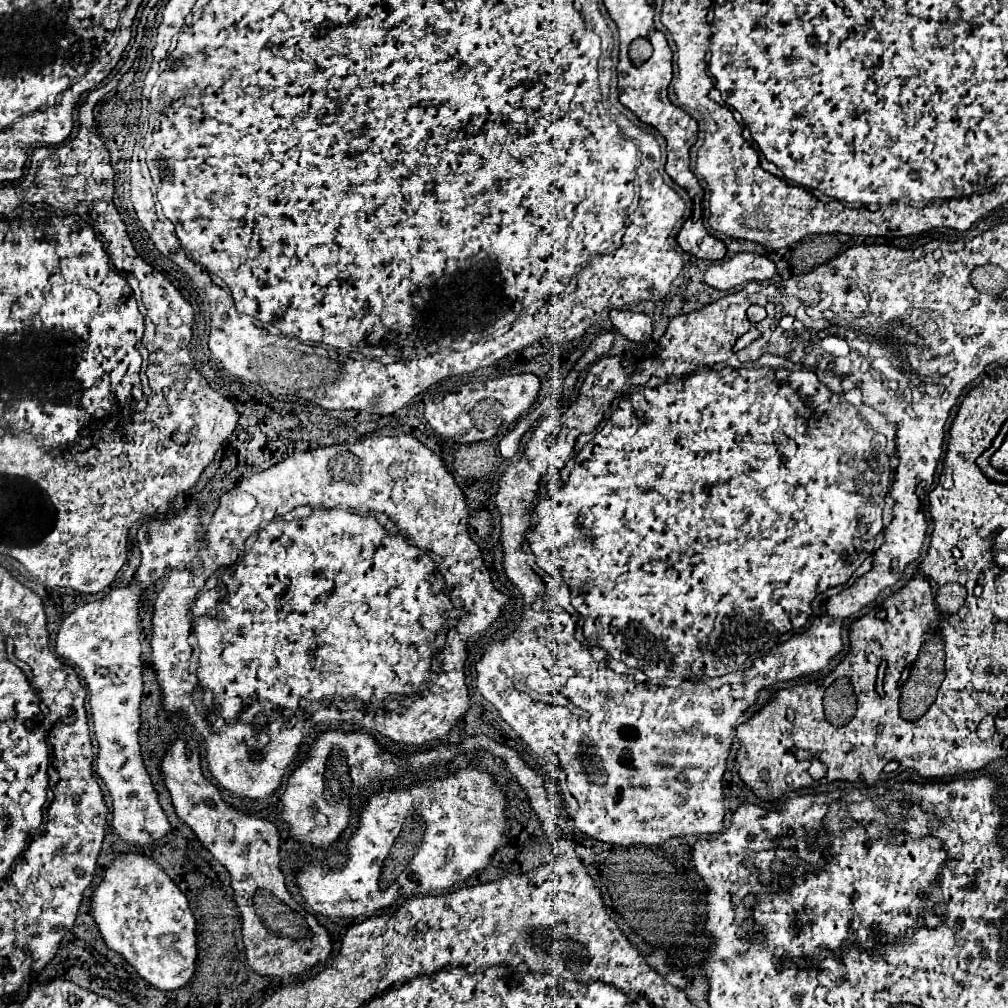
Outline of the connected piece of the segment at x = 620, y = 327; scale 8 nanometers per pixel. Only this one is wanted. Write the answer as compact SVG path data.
M612 310L610 320L614 328L632 342L646 342L652 336L652 320L646 314L630 310Z

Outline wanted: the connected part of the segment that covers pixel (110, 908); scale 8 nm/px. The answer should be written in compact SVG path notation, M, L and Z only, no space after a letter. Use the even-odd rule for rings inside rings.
M140 854L120 856L106 870L104 880L92 894L92 914L106 946L120 952L126 958L126 962L130 962L148 984L156 986L158 990L176 990L182 988L194 976L198 958L194 912L186 894L181 892L155 861Z

